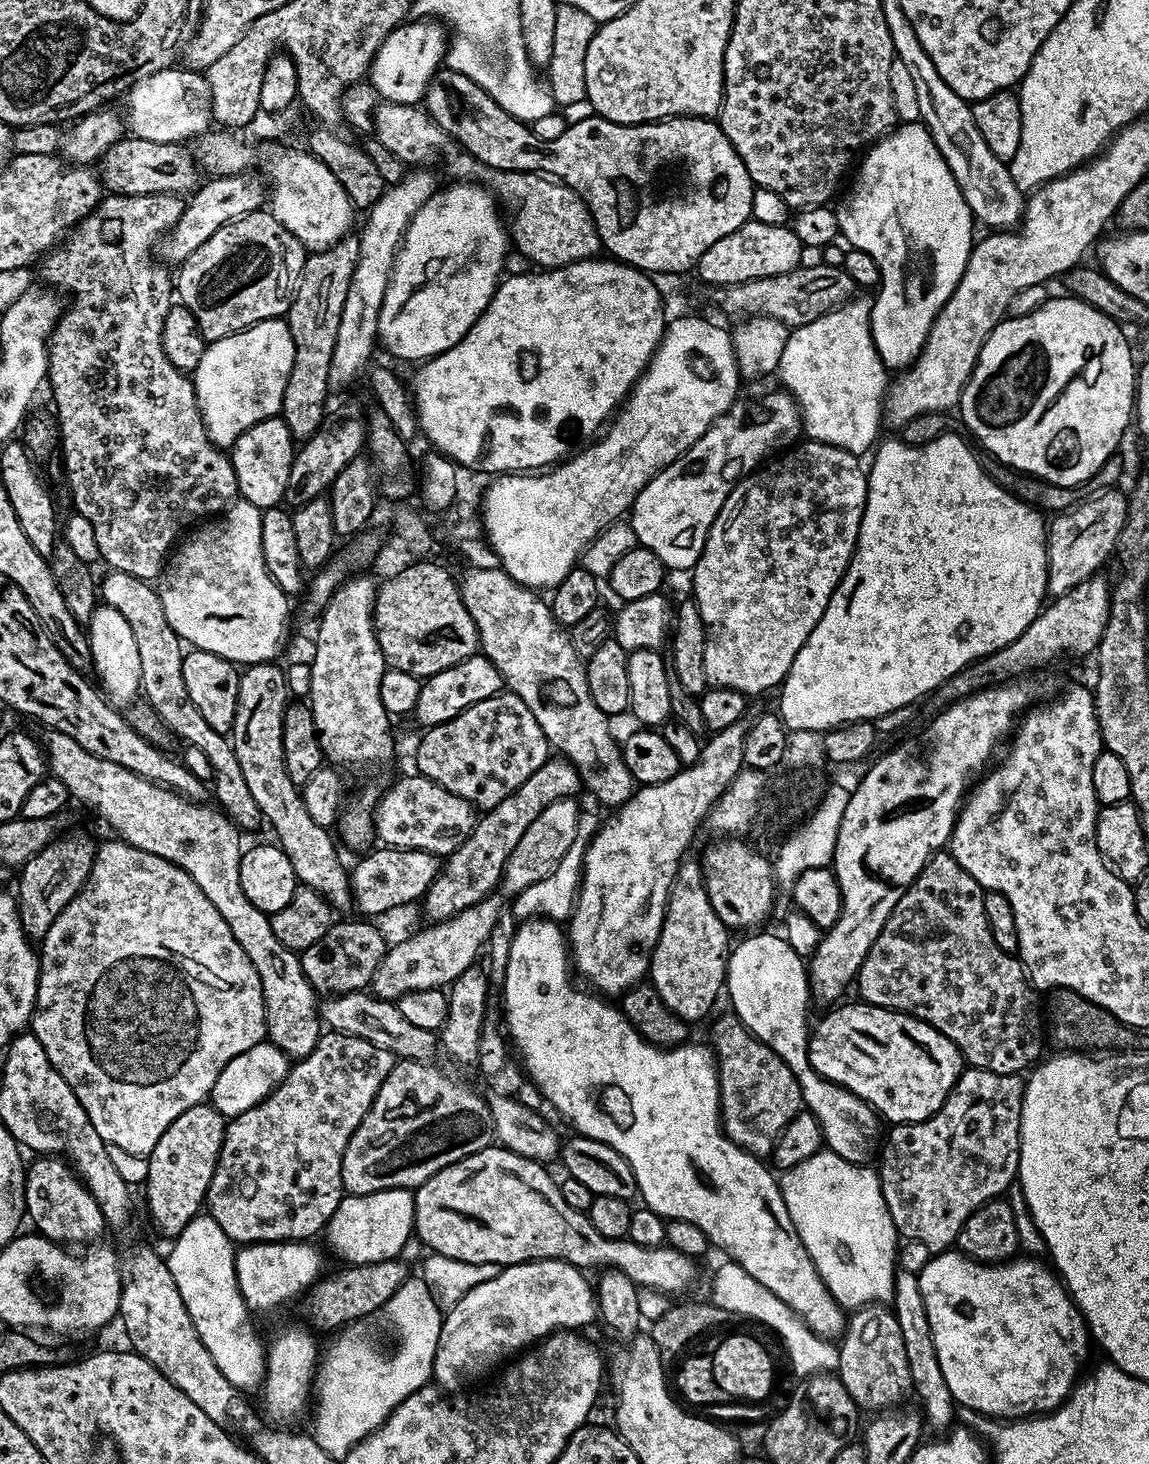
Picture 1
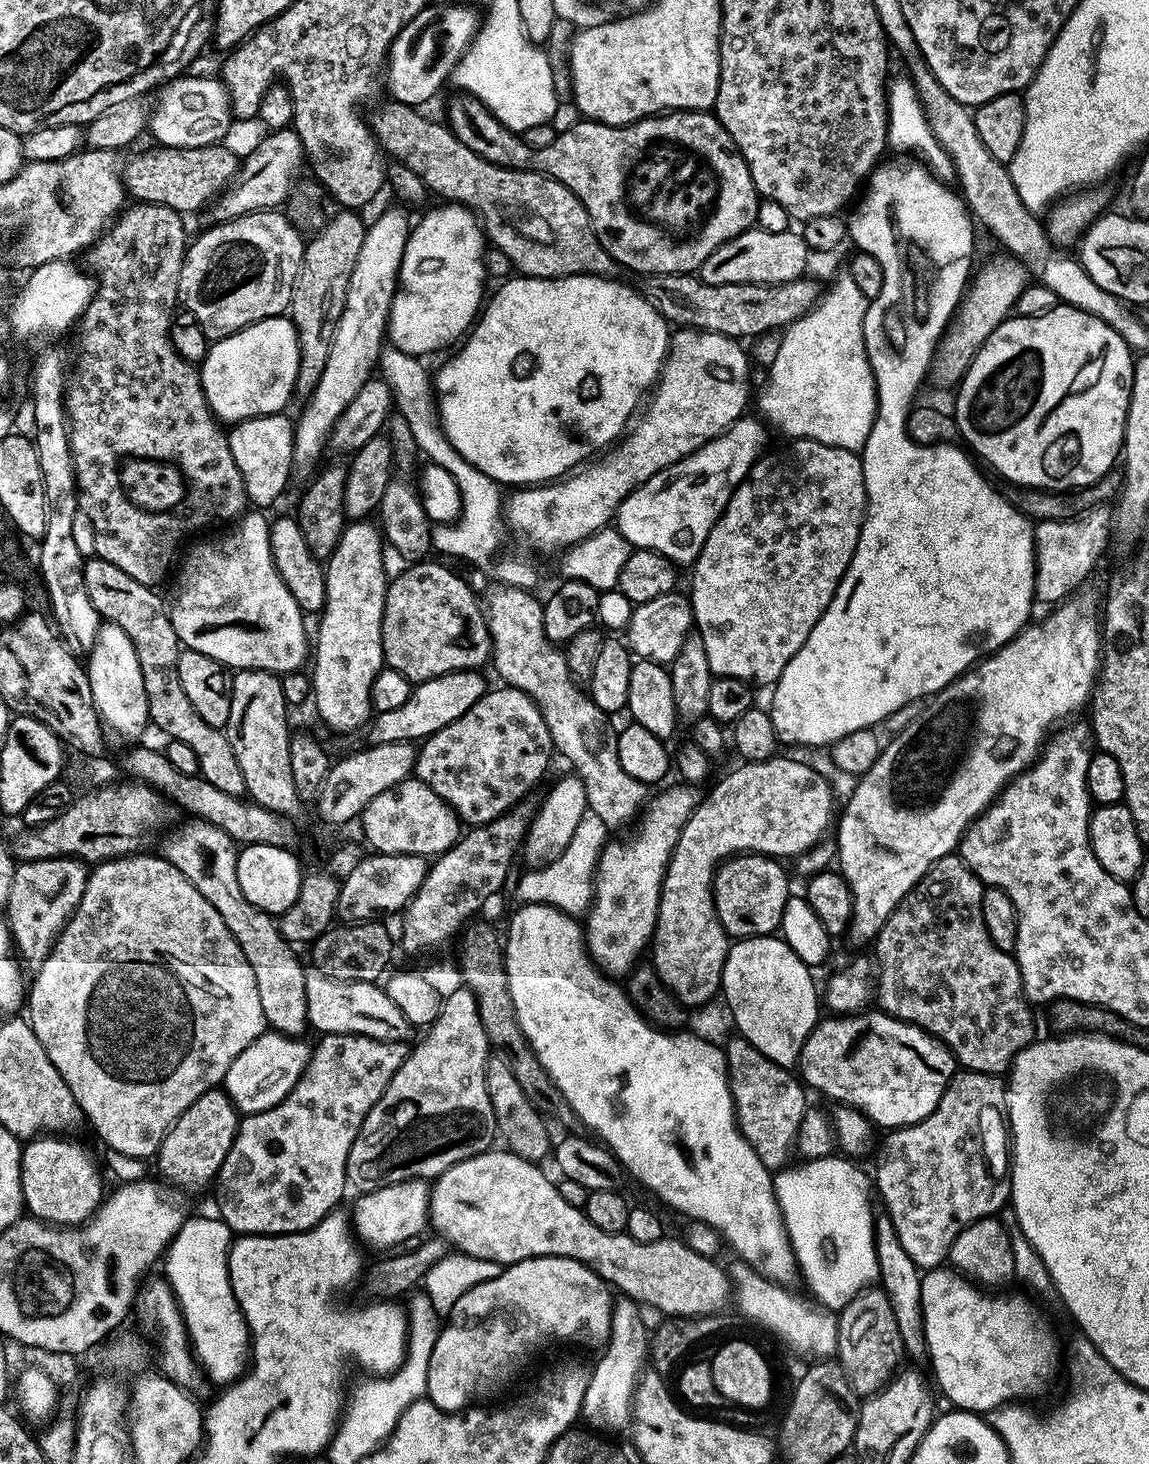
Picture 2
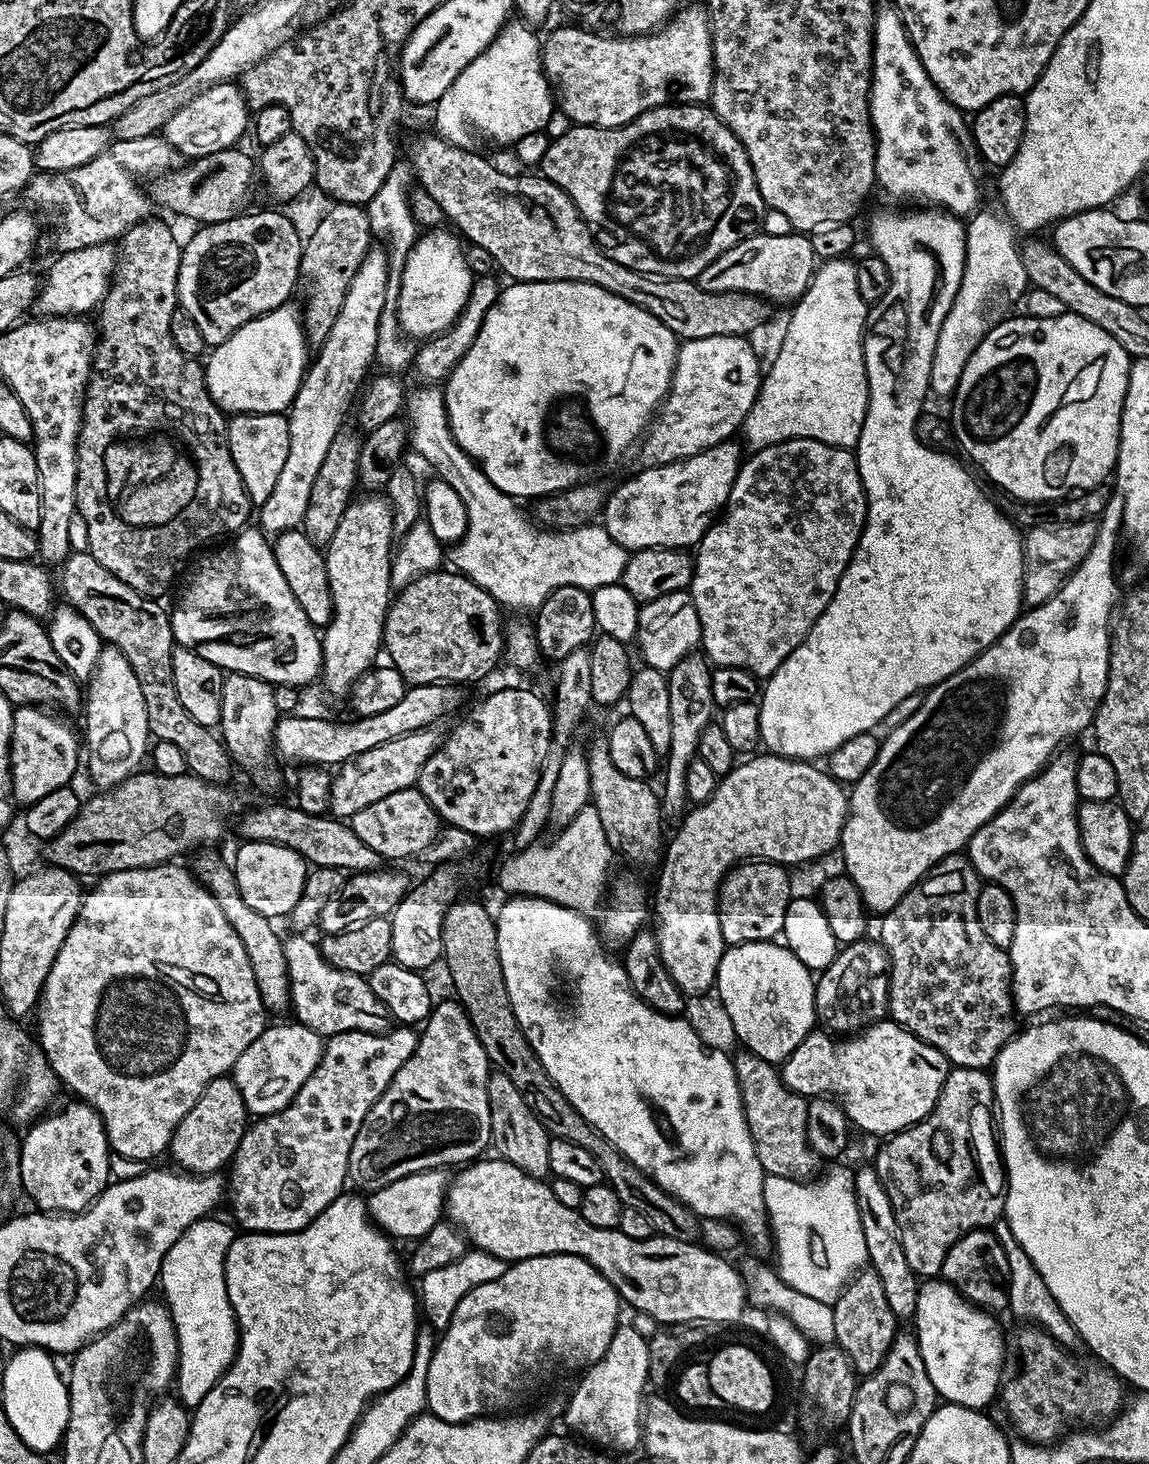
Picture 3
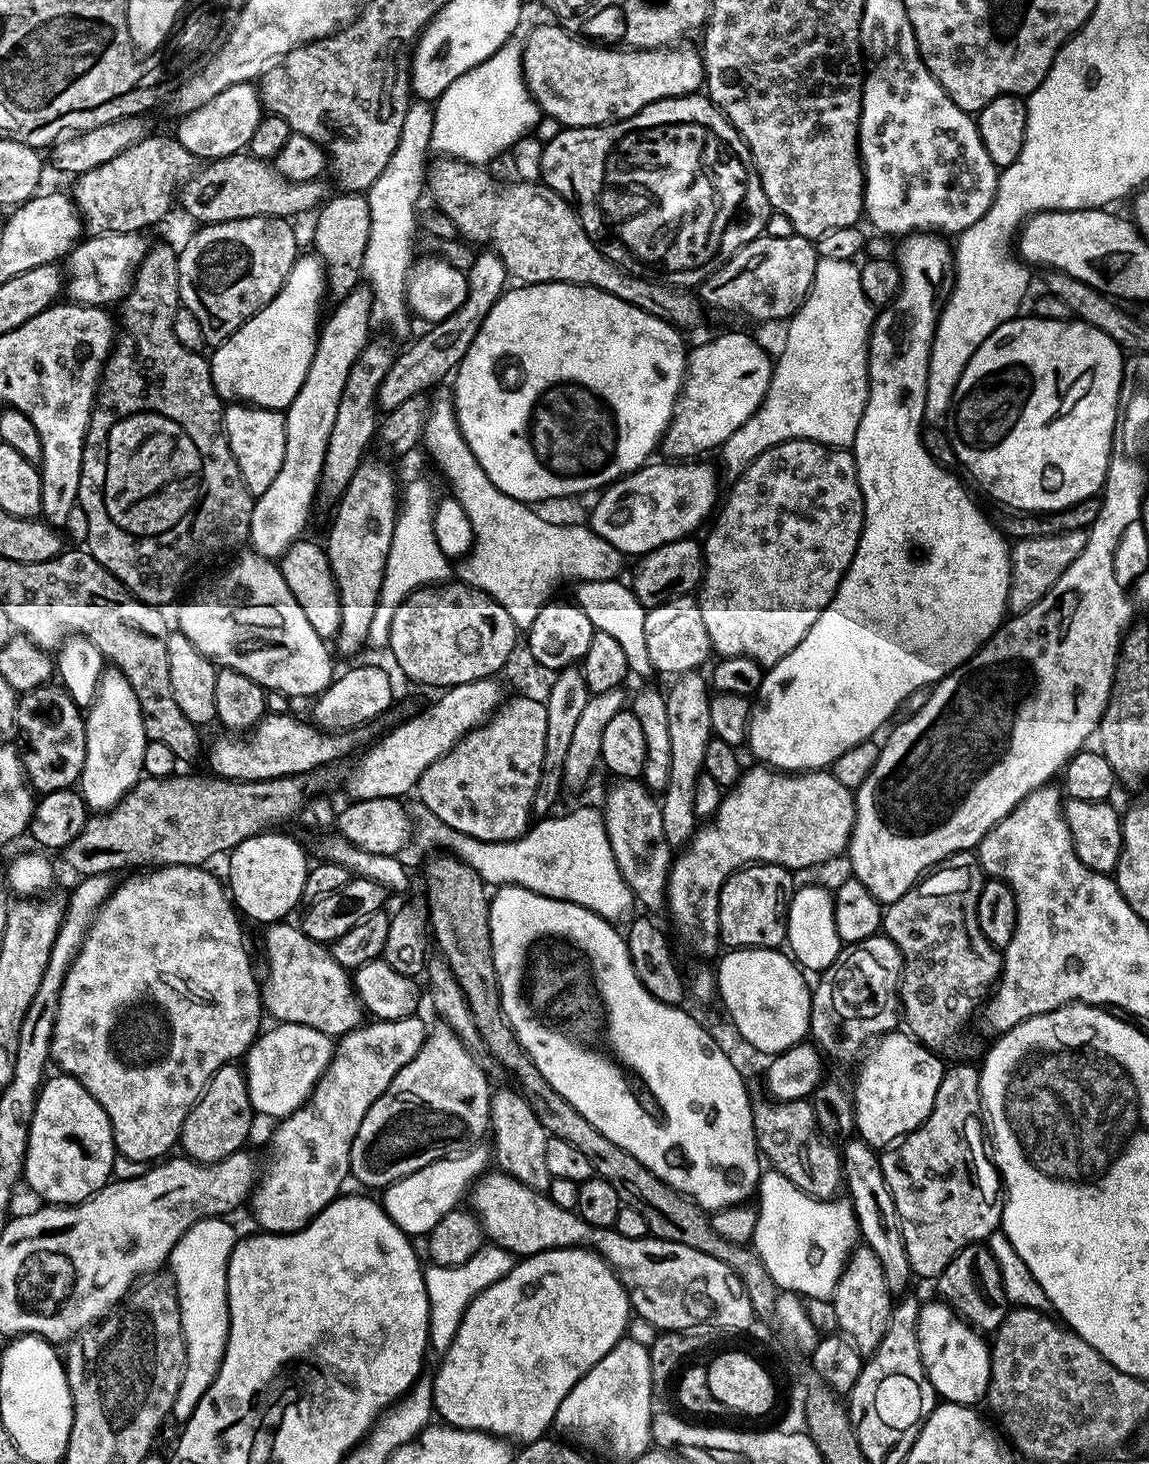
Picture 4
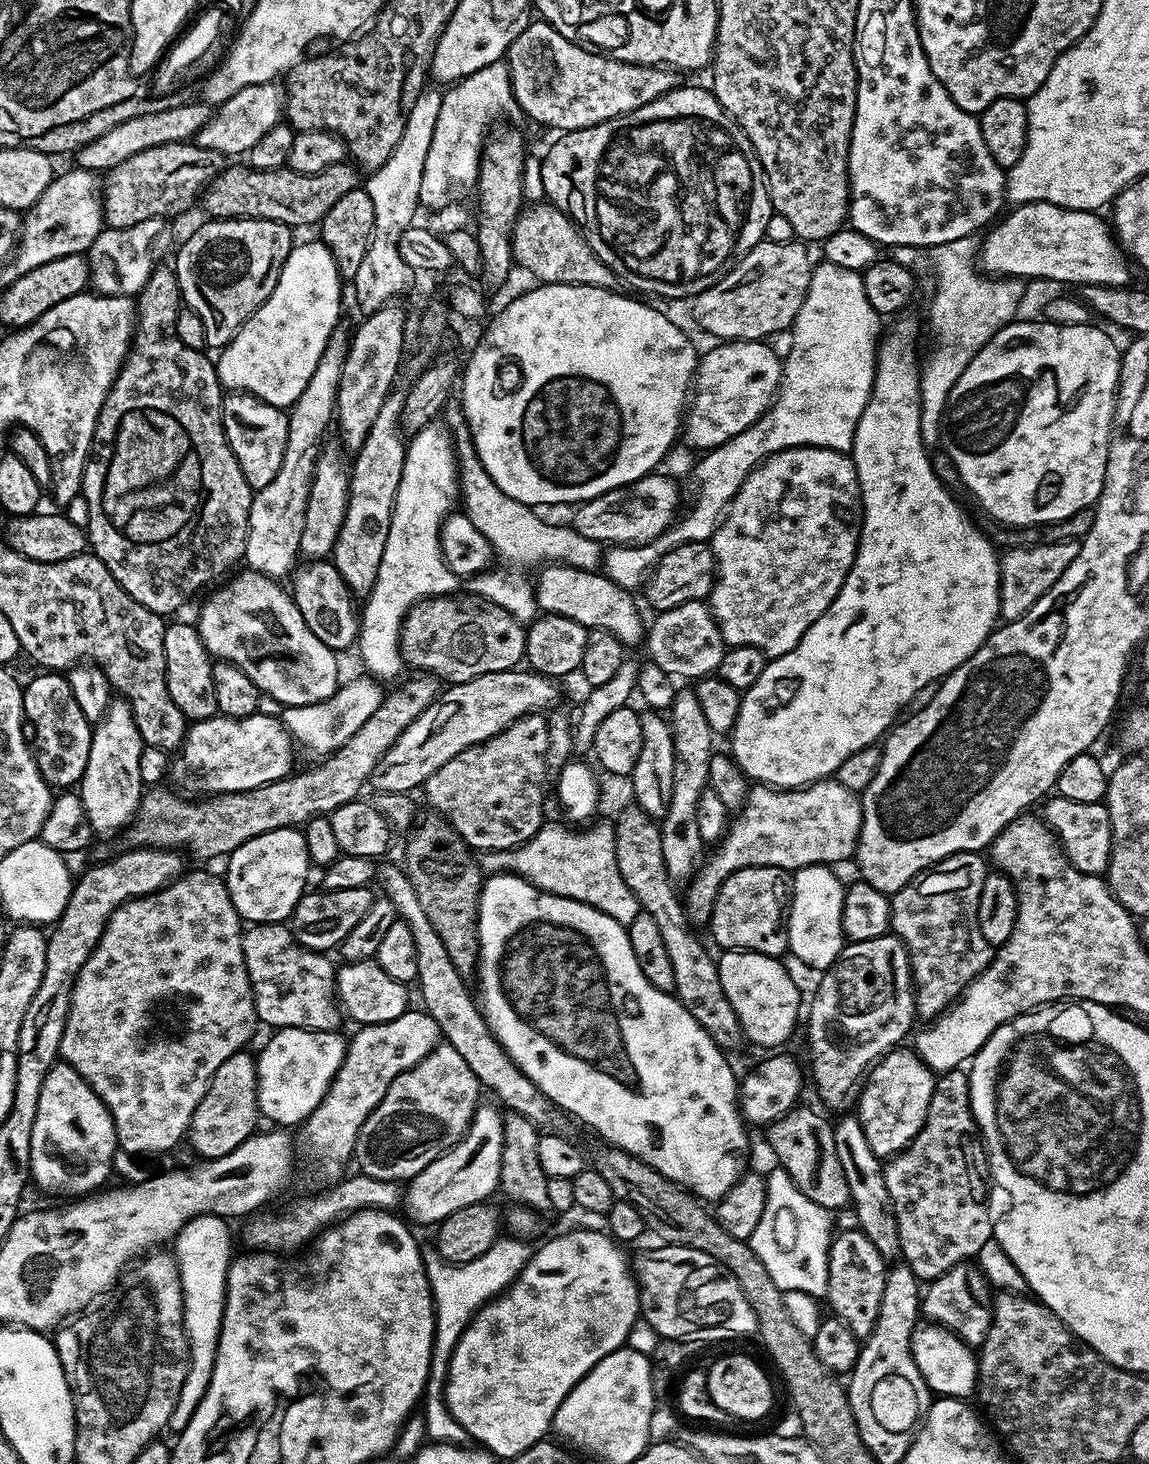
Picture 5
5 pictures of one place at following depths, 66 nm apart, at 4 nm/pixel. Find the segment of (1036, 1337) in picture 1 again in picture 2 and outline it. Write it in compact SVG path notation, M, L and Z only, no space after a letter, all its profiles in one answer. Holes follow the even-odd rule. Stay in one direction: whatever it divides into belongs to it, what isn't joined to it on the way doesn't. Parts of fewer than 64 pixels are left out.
M941 1266L938 1268L934 1268L928 1271L925 1271L922 1276L922 1314L924 1315L924 1329L926 1330L926 1342L928 1343L928 1360L930 1361L930 1365L932 1364L932 1372L936 1375L936 1384L938 1387L944 1391L944 1396L946 1399L949 1400L949 1405L955 1406L957 1409L963 1410L965 1412L975 1412L977 1414L987 1414L990 1410L994 1410L995 1408L1002 1408L1005 1407L1009 1402L1020 1402L1023 1396L1040 1396L1043 1394L1044 1391L1048 1388L1048 1383L1052 1380L1052 1375L1056 1372L1056 1363L1061 1363L1062 1360L1062 1348L1056 1345L1056 1336L1052 1333L1052 1328L1050 1325L1044 1321L1044 1316L1042 1313L1039 1312L1038 1309L1035 1308L1034 1305L1031 1304L1030 1301L1027 1300L1024 1296L996 1296L1000 1294L993 1294L991 1291L985 1290L983 1287L977 1286L972 1283L971 1280L968 1279L966 1276L960 1275L959 1272L953 1270L951 1267L948 1266Z

